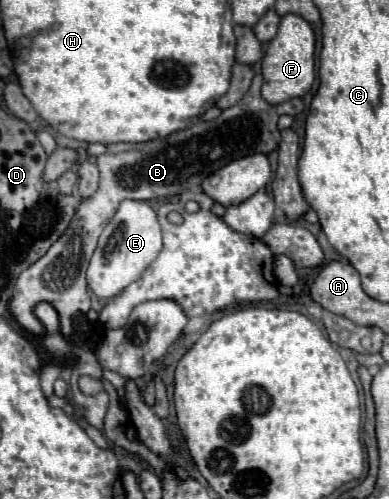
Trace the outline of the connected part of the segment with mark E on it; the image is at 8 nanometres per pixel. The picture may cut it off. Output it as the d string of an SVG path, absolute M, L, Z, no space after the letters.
M123 200L117 214L105 226L93 258L87 268L89 288L99 298L113 298L123 292L133 280L141 276L145 266L149 266L161 252L161 226L157 212L143 200Z

